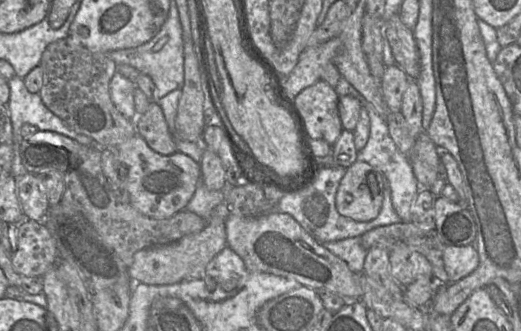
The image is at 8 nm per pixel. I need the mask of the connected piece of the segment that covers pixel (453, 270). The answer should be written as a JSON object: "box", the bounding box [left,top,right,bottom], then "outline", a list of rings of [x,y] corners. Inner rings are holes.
{"box":[443,245,479,282],"outline":[[[446,245],[443,261],[450,282],[457,282],[471,274],[479,265],[477,250],[472,245]]]}

